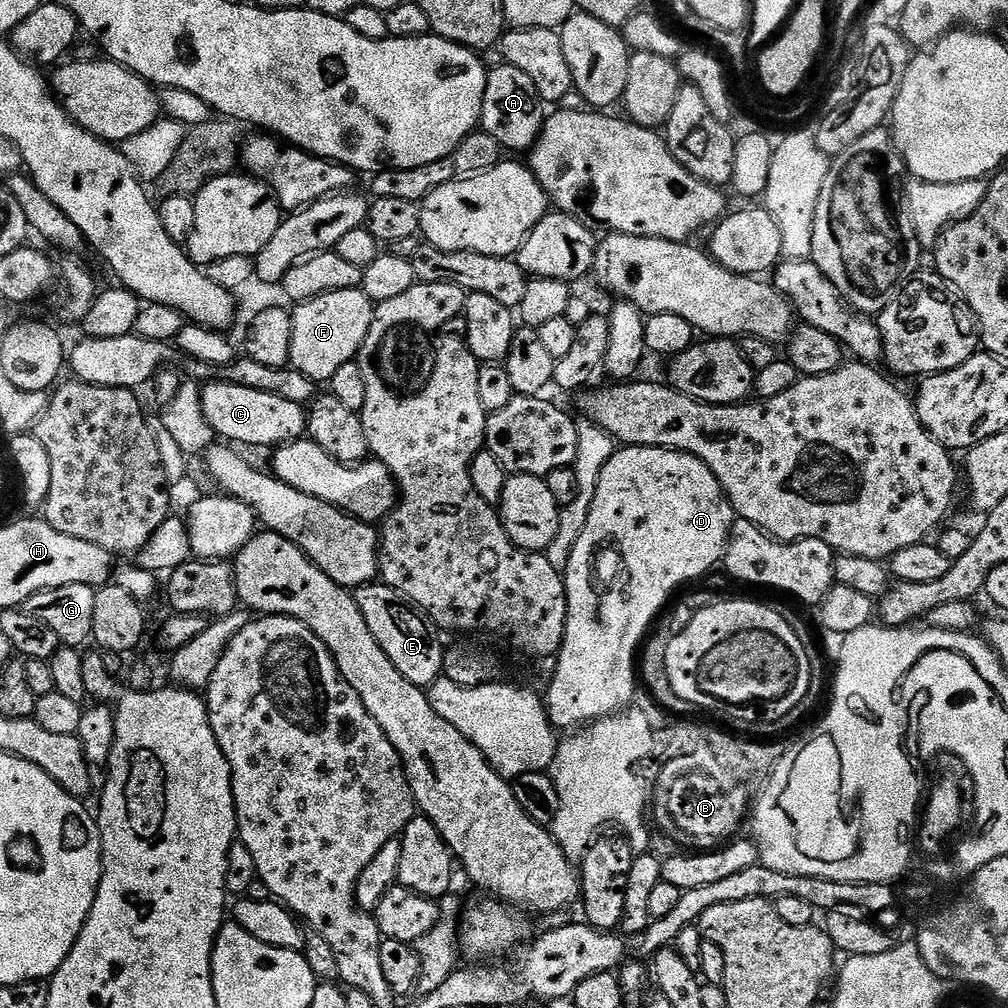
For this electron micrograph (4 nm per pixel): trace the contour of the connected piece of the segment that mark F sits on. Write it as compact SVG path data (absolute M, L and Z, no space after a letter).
M360 287L354 290L334 290L330 294L322 294L295 305L291 309L291 367L315 382L331 381L336 371L359 357L360 347L366 342L366 334L370 334L373 311L371 298Z

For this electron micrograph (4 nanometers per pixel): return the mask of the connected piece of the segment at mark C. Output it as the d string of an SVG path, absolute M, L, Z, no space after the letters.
M216 380L205 383L200 390L202 398L202 414L206 414L206 422L210 422L213 433L221 441L233 445L249 444L252 448L275 449L282 444L291 444L301 439L308 431L308 414L305 405L290 402L277 394L264 390L251 389L250 386L228 384Z

